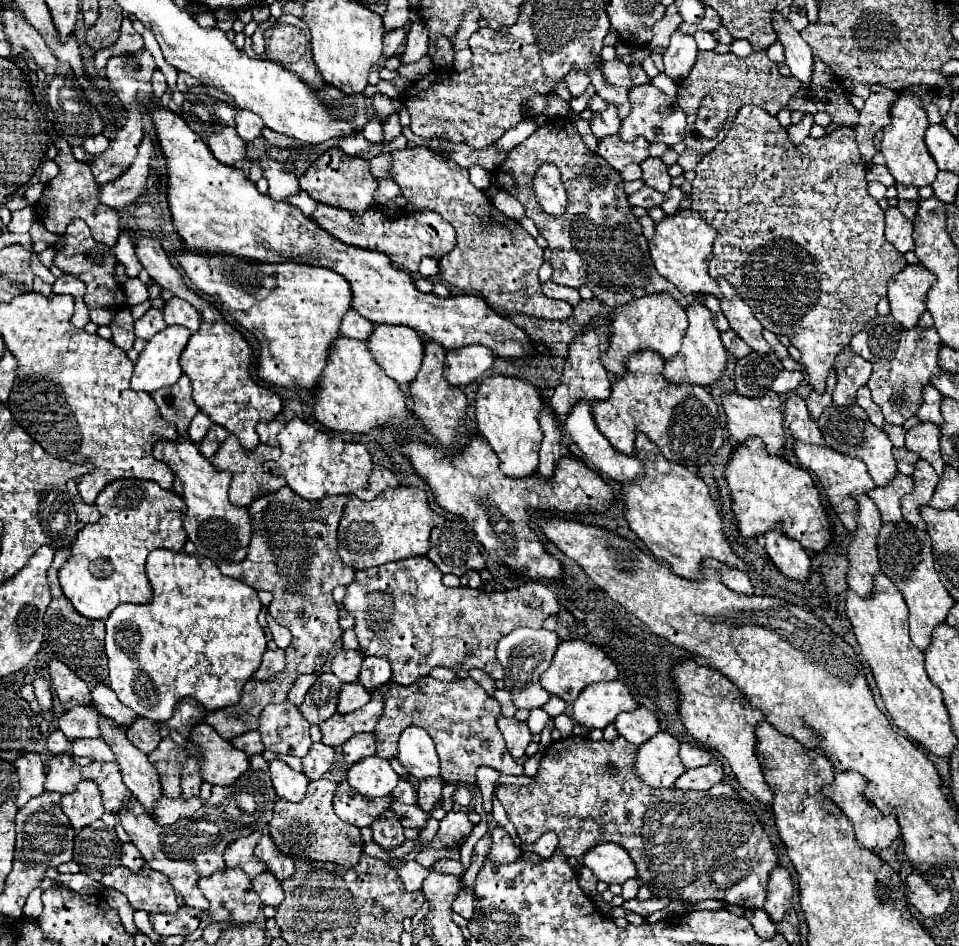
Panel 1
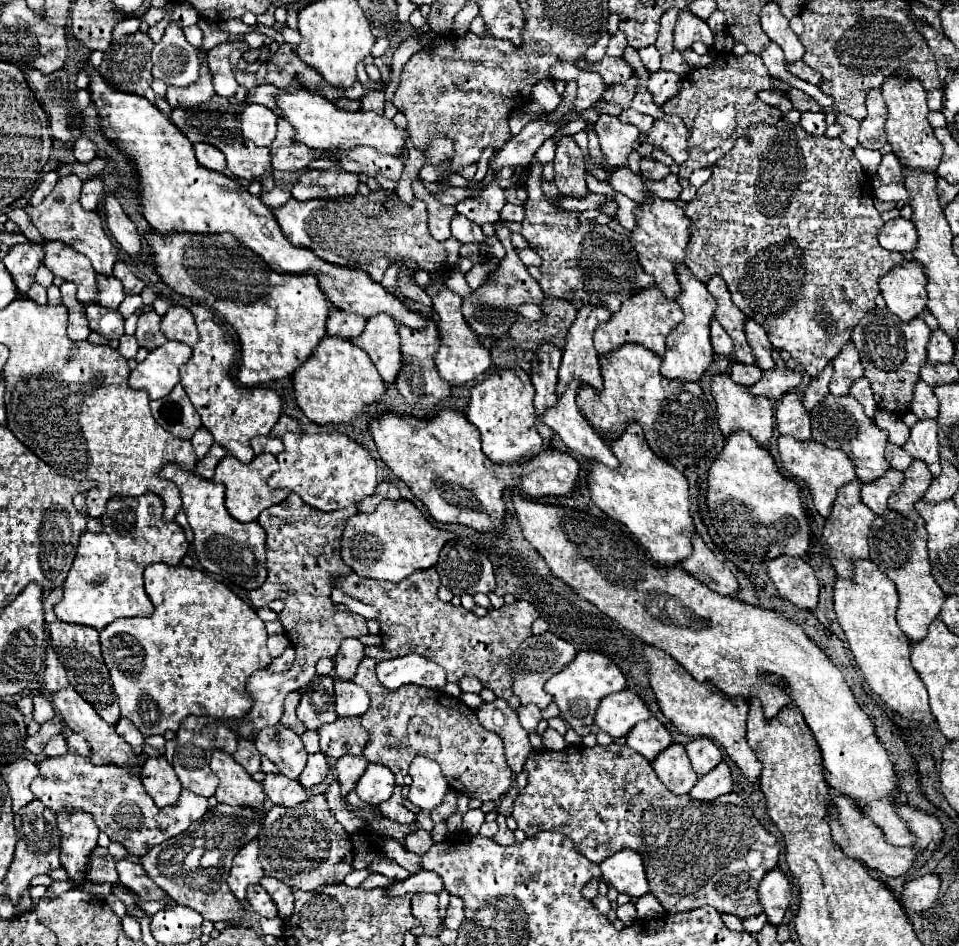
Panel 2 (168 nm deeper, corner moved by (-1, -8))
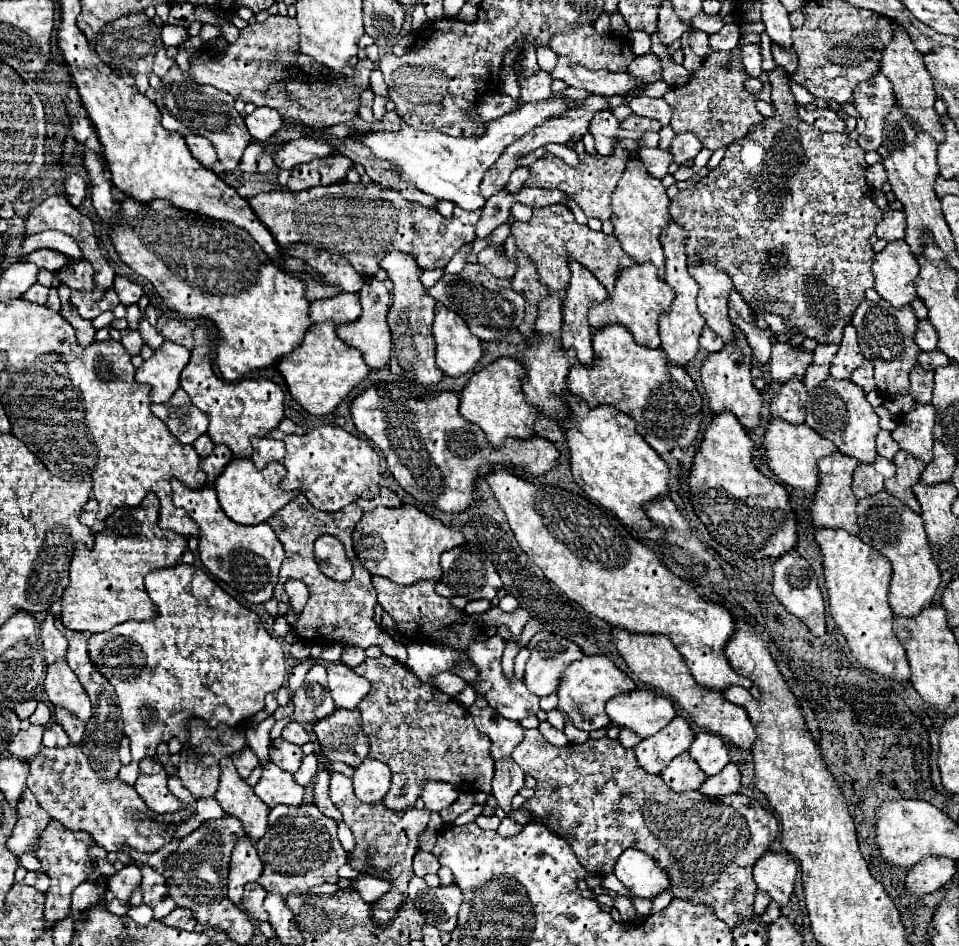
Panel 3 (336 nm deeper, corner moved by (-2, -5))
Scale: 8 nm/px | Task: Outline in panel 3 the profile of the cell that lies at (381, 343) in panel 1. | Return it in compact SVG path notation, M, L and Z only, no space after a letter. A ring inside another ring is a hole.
M366 280L364 288L360 290L360 300L362 300L362 314L358 318L358 322L354 324L338 324L336 326L336 334L342 342L346 342L348 346L356 348L362 352L364 362L372 368L384 368L390 360L390 348L392 348L392 340L390 340L390 328L386 322L386 314L390 310L390 292L386 290L384 282L380 280Z

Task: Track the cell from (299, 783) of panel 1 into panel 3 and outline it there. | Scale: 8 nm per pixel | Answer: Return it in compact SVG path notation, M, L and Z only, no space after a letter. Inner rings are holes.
M272 762L262 764L262 776L254 786L254 792L268 808L274 808L278 804L300 806L304 796L304 788L296 784L292 774Z

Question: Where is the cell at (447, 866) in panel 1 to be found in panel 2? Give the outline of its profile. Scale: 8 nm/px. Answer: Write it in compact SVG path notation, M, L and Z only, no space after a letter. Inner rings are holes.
M421 869L417 875L411 875L387 889L389 889L389 895L407 895L407 893L419 893L419 891L439 893L443 889L443 883L435 871Z

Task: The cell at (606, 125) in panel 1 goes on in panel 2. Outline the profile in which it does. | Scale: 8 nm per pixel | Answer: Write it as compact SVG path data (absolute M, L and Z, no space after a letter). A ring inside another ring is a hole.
M629 79L627 83L611 85L609 91L603 93L601 101L603 101L603 103L617 105L617 107L621 107L621 109L629 109L629 103L631 103L635 91L637 91L637 81L635 81L635 79Z

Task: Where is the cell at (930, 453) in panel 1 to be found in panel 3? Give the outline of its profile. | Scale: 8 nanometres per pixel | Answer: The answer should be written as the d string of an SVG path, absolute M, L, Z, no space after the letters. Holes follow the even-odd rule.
M914 404L908 414L898 418L898 426L892 432L892 438L908 454L930 462L932 460L932 426L934 426L934 406L932 404Z

